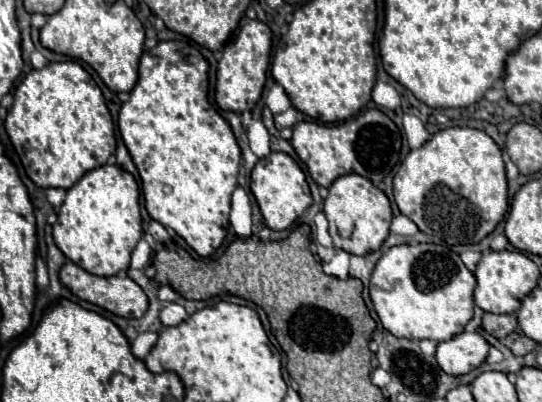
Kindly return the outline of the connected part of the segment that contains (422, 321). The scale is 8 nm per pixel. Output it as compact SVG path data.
M417 244L417 246L393 246L389 248L381 260L377 262L371 278L371 300L375 306L375 312L383 324L385 330L389 330L397 338L407 340L435 340L445 342L453 336L461 334L465 330L465 324L473 318L473 288L477 280L467 270L467 266L461 262L459 254L445 252L437 244Z

